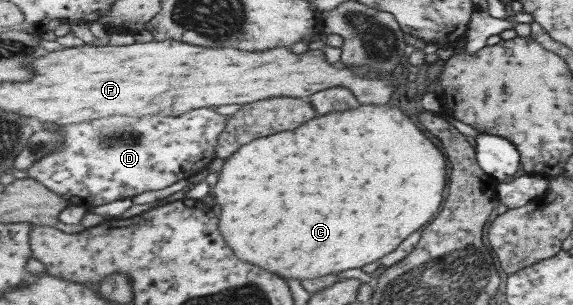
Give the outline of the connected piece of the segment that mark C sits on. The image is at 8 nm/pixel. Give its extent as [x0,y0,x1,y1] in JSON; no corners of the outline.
[213,103,447,281]

